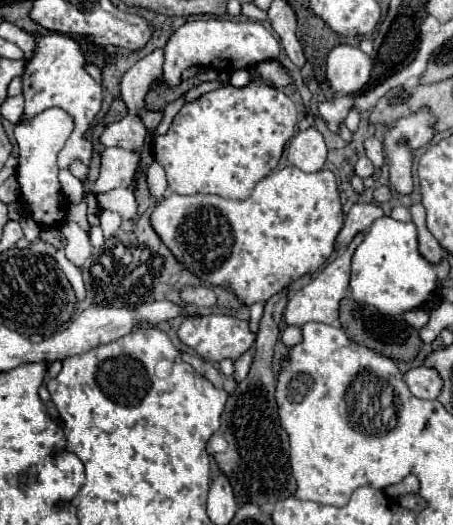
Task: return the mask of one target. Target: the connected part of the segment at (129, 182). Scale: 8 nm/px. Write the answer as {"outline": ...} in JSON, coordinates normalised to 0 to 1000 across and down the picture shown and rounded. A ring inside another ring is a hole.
{"outline":[[[236,280],[223,295],[219,341],[205,352],[205,368],[232,368],[258,356],[276,356],[298,364],[307,352],[298,345],[298,330],[311,314],[307,288],[280,288],[267,280]]]}

